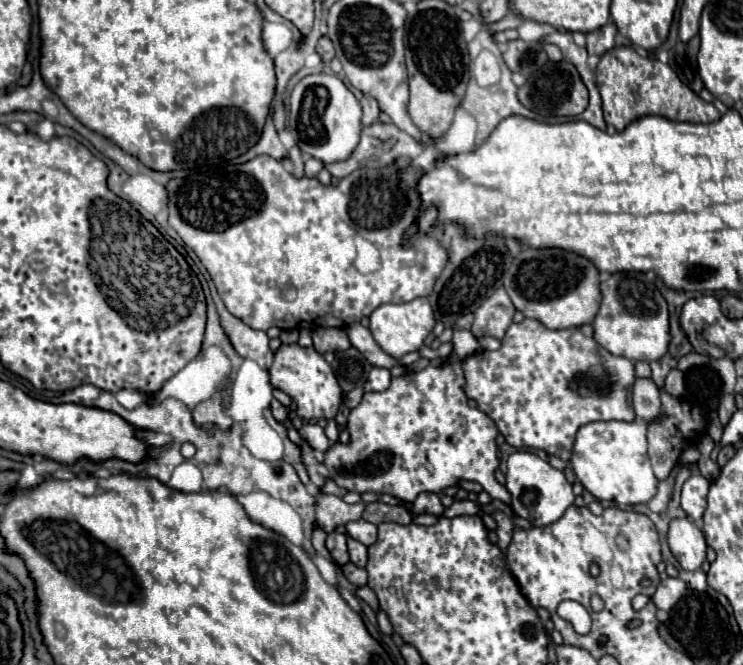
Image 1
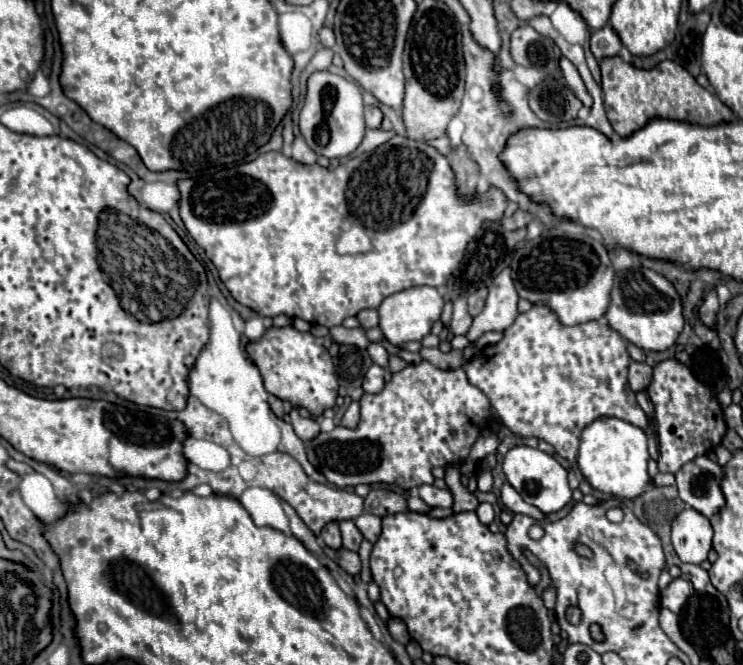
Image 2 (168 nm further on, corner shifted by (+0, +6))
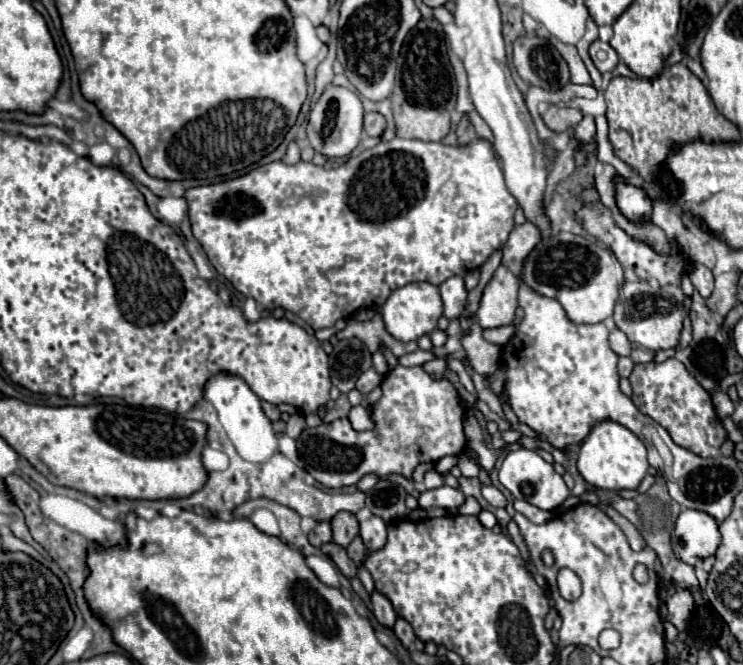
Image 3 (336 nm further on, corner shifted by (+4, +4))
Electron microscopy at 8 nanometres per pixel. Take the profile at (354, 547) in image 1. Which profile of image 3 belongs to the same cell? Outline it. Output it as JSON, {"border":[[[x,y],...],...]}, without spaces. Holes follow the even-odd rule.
{"border":[[[340,511],[332,521],[332,533],[334,533],[334,543],[348,547],[350,541],[358,535],[358,521],[352,513]]]}

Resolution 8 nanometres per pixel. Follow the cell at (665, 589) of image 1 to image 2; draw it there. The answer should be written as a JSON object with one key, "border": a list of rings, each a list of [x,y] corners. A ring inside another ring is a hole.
{"border":[[[678,577],[678,579],[674,579],[662,593],[660,593],[660,603],[664,605],[664,607],[668,607],[672,613],[680,613],[680,609],[684,607],[684,603],[686,603],[686,599],[690,597],[694,593],[694,589],[692,589],[692,583],[688,583],[688,581],[684,581],[682,577]]]}

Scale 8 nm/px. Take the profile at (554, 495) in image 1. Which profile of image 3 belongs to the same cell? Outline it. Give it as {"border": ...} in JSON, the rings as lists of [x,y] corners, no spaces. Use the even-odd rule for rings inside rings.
{"border":[[[512,449],[506,457],[504,463],[500,467],[500,483],[516,497],[516,499],[524,499],[528,503],[532,503],[534,507],[542,509],[542,511],[554,511],[556,507],[560,507],[564,503],[564,499],[570,495],[562,475],[558,475],[554,471],[554,467],[550,463],[546,463],[536,451],[530,449]]]}

